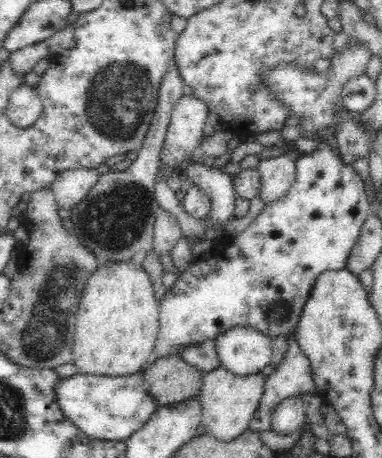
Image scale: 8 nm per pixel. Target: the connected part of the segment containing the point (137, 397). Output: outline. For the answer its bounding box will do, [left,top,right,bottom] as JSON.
[54,370,158,441]

